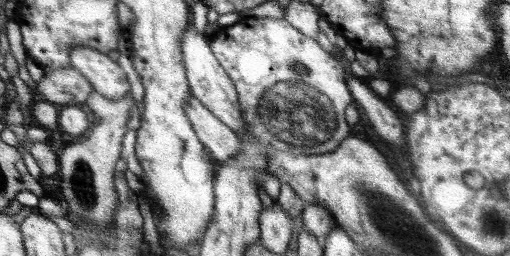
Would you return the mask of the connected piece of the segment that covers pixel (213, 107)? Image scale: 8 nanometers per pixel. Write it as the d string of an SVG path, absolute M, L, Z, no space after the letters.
M189 26L185 29L184 39L182 40L184 43L181 43L181 49L184 51L184 63L187 67L192 95L201 101L202 104L205 104L205 107L212 111L213 115L220 118L221 122L231 127L232 131L239 136L239 140L243 139L248 132L244 129L238 93L231 78L227 75L219 60L213 55L210 45L207 44L206 35L199 34L194 26Z

